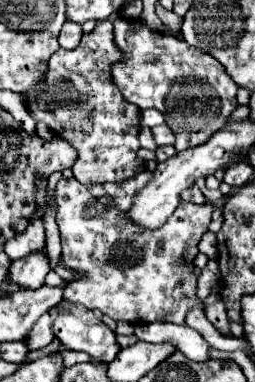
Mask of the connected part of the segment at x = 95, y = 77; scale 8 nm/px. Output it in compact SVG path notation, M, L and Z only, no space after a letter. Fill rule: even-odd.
M101 21L89 35L81 37L75 49L59 49L49 59L47 87L43 83L39 93L27 93L25 97L35 121L45 121L51 131L63 133L75 145L77 161L73 175L83 185L123 183L145 169L145 161L137 155L141 109L127 103L111 79L111 67L119 59L123 59L123 51L115 47L113 23ZM89 113L91 119L87 121Z

